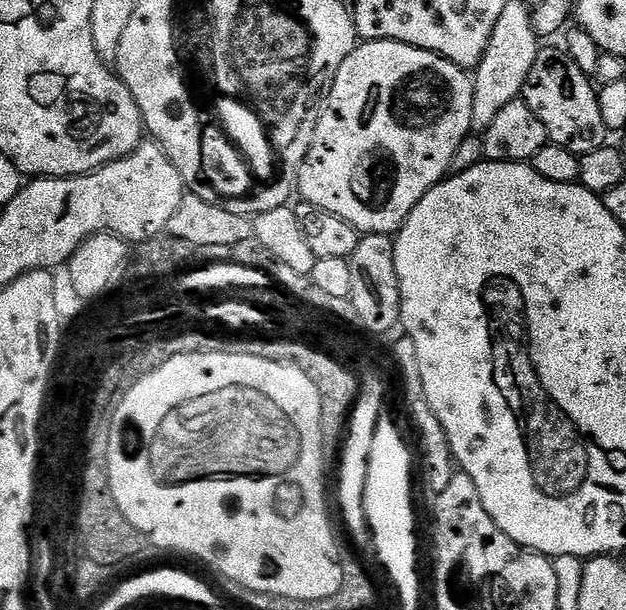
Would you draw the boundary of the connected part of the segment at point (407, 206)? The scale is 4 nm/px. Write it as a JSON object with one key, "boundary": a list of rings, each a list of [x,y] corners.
{"boundary":[[[362,41],[357,49],[353,49],[344,59],[340,71],[336,71],[334,85],[330,89],[322,111],[322,117],[314,132],[314,138],[310,144],[308,155],[304,159],[304,167],[300,167],[298,176],[297,192],[301,200],[308,205],[315,205],[319,211],[331,213],[356,227],[359,234],[385,233],[387,235],[397,234],[402,228],[408,215],[432,191],[432,187],[439,185],[450,173],[452,155],[456,155],[456,147],[464,138],[472,133],[472,99],[474,98],[474,83],[471,74],[462,69],[456,63],[436,55],[432,51],[424,51],[420,47],[412,47],[408,43],[396,43],[395,41]]]}

